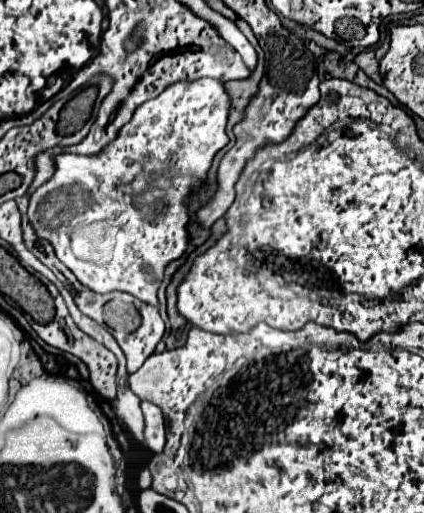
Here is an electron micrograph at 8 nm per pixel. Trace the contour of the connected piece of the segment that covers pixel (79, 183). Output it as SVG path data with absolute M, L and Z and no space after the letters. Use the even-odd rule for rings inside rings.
M180 81L166 87L160 97L140 105L132 121L100 153L58 155L54 177L36 189L40 195L36 195L36 203L30 199L28 207L28 217L38 237L48 239L56 257L92 291L106 293L120 289L140 301L158 305L156 291L162 281L162 271L172 259L184 253L188 243L184 199L190 187L198 179L204 179L214 153L224 147L222 141L228 143L228 107L230 99L220 81ZM212 141L220 141L222 145L208 145ZM156 155L162 165L168 163L164 171L174 169L176 175L172 175L172 183L164 183L164 191L158 191L158 187L150 189L140 197L140 207L134 207L132 189L140 195L142 187L152 183L162 171L160 165L146 163ZM160 195L164 195L164 205L156 207L156 211L142 211L146 205L158 203Z

